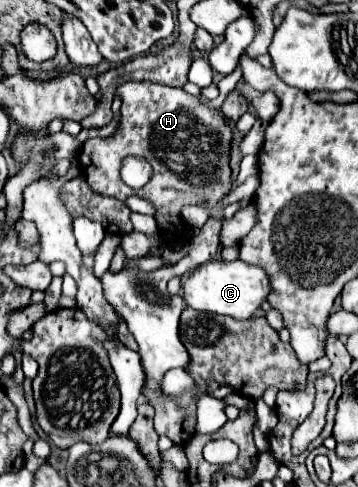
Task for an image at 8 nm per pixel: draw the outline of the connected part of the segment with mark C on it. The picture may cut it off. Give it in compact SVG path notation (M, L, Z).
M211 260L199 266L183 284L183 300L187 306L201 312L231 316L235 320L251 318L257 312L257 308L267 300L269 292L271 284L265 270L253 264L245 264L243 260L233 260L233 262Z

